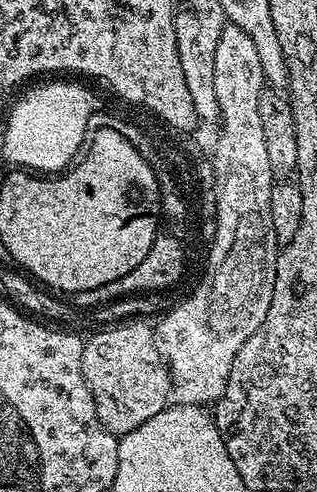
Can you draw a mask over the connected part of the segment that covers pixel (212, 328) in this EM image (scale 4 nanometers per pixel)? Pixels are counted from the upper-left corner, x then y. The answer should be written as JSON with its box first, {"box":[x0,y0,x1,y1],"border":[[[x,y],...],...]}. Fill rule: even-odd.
{"box":[155,23,279,405],"border":[[[226,23],[215,51],[215,97],[220,110],[219,127],[221,126],[221,133],[215,137],[217,181],[220,184],[220,225],[219,230],[215,232],[215,238],[208,245],[210,248],[207,250],[207,256],[212,263],[209,264],[209,272],[205,278],[205,283],[201,284],[200,291],[197,292],[193,300],[189,300],[187,304],[174,303],[174,308],[162,318],[161,325],[156,325],[155,328],[161,355],[167,358],[169,365],[172,395],[183,404],[216,405],[217,400],[227,386],[227,374],[231,374],[231,362],[235,362],[235,354],[241,349],[243,342],[247,342],[247,338],[251,338],[251,334],[255,334],[255,330],[259,330],[259,326],[263,326],[263,318],[267,318],[267,309],[271,306],[271,290],[275,290],[275,266],[277,265],[279,245],[275,238],[275,226],[271,226],[271,190],[275,179],[272,176],[265,143],[263,143],[263,125],[259,122],[259,94],[265,91],[266,87],[263,65],[259,63],[259,54],[255,50],[255,42],[251,42],[249,35],[239,26]]]}

